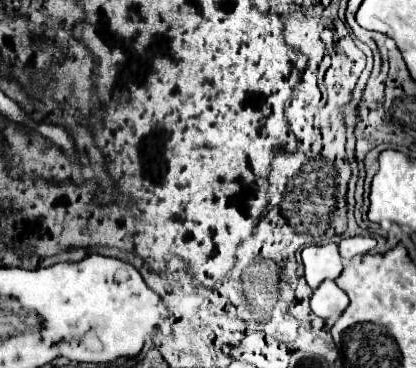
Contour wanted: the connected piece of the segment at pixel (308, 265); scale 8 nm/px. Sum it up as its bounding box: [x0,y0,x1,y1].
[303,244,341,290]

